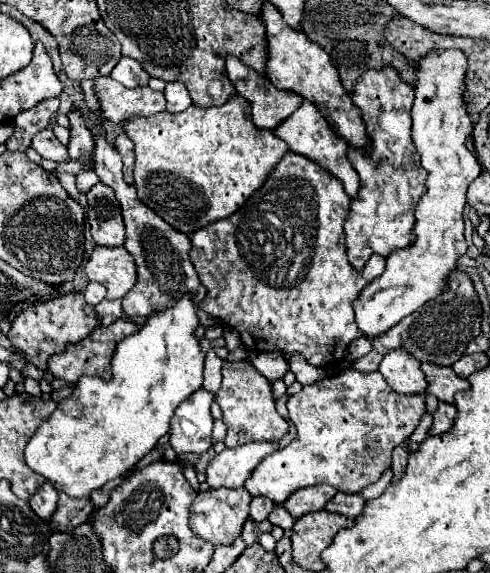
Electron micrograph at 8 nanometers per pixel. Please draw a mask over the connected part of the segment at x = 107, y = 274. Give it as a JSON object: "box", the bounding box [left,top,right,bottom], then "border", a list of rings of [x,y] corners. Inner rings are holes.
{"box":[85,246,137,300],"border":[[[95,246],[89,262],[85,264],[87,278],[107,288],[107,300],[123,298],[137,280],[133,256],[123,246]]]}

